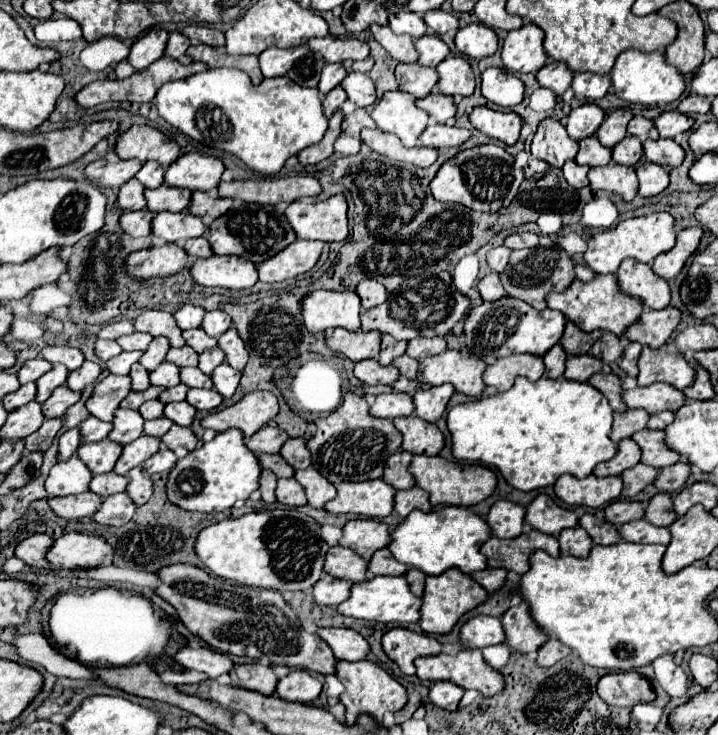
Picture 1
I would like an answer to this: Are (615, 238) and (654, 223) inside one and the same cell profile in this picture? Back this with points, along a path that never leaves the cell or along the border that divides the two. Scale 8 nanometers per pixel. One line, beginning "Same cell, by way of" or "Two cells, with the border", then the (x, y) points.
Same cell, by way of (633, 229)

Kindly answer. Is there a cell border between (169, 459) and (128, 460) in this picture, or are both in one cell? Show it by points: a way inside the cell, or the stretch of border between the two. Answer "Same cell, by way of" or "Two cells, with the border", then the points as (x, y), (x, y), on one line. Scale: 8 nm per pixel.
Two cells, with the border (142, 466), (147, 460), (149, 460), (149, 458), (151, 458), (151, 456), (153, 456), (153, 454), (156, 454), (161, 449), (161, 446), (163, 444)

